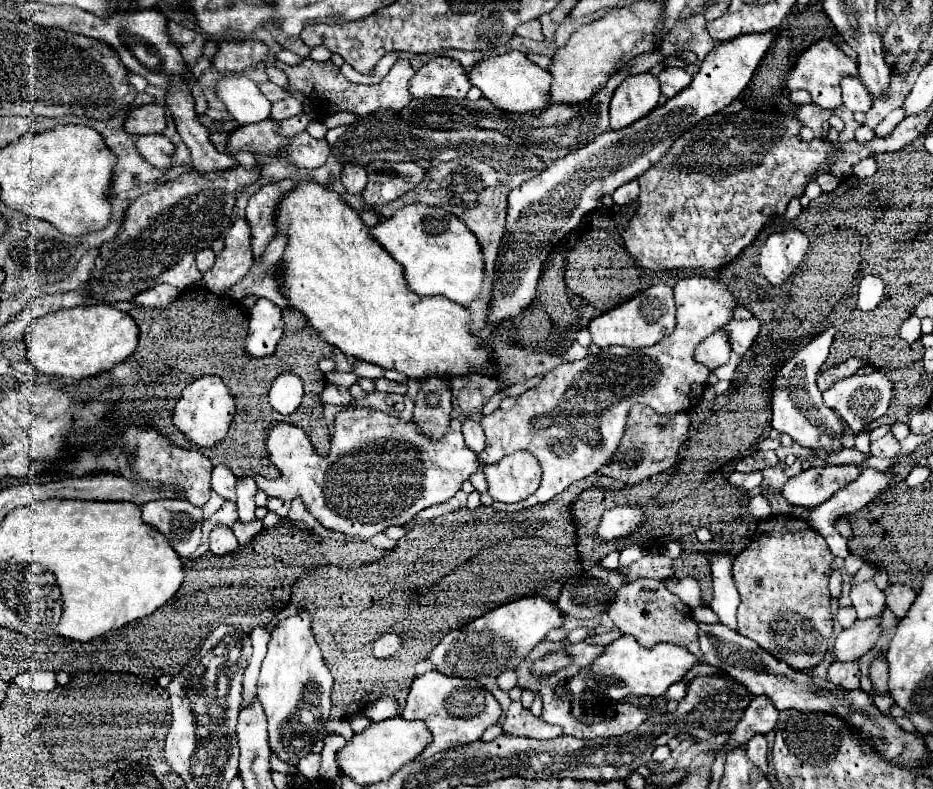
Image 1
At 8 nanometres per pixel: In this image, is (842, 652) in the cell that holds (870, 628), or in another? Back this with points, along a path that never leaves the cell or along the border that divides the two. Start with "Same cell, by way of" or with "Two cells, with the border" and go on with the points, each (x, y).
Same cell, by way of (852, 634)

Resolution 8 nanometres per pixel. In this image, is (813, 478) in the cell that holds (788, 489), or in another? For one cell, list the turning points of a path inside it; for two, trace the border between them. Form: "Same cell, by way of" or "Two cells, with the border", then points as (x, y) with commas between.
Same cell, by way of (800, 485)

